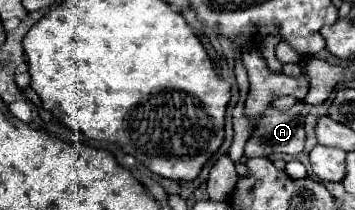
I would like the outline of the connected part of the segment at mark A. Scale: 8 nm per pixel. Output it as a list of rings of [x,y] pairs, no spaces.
[[[298,101],[286,111],[272,107],[260,121],[256,135],[246,143],[246,157],[270,157],[276,153],[298,155],[304,151],[304,119],[310,115],[310,105]]]

